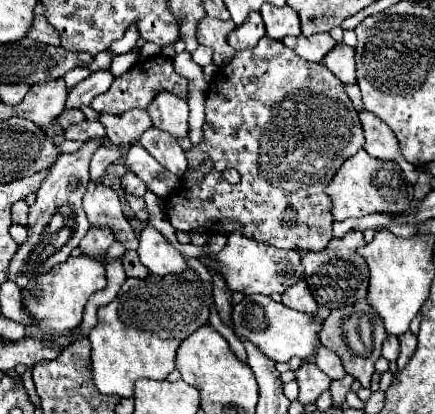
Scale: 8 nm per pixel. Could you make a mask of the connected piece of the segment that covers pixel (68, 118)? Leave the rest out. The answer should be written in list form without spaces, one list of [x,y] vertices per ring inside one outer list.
[[[71,108],[71,110],[63,110],[61,114],[59,114],[59,118],[57,118],[57,122],[59,122],[59,126],[63,126],[63,128],[69,128],[71,124],[75,124],[75,122],[81,122],[85,116],[83,116],[83,112],[81,110],[75,110],[75,108]]]

